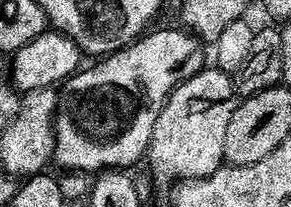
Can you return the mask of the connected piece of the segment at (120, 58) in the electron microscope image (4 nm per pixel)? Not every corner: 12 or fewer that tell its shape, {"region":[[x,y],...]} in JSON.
{"region":[[186,29],[148,33],[61,90],[55,156],[127,172],[205,68]]}

